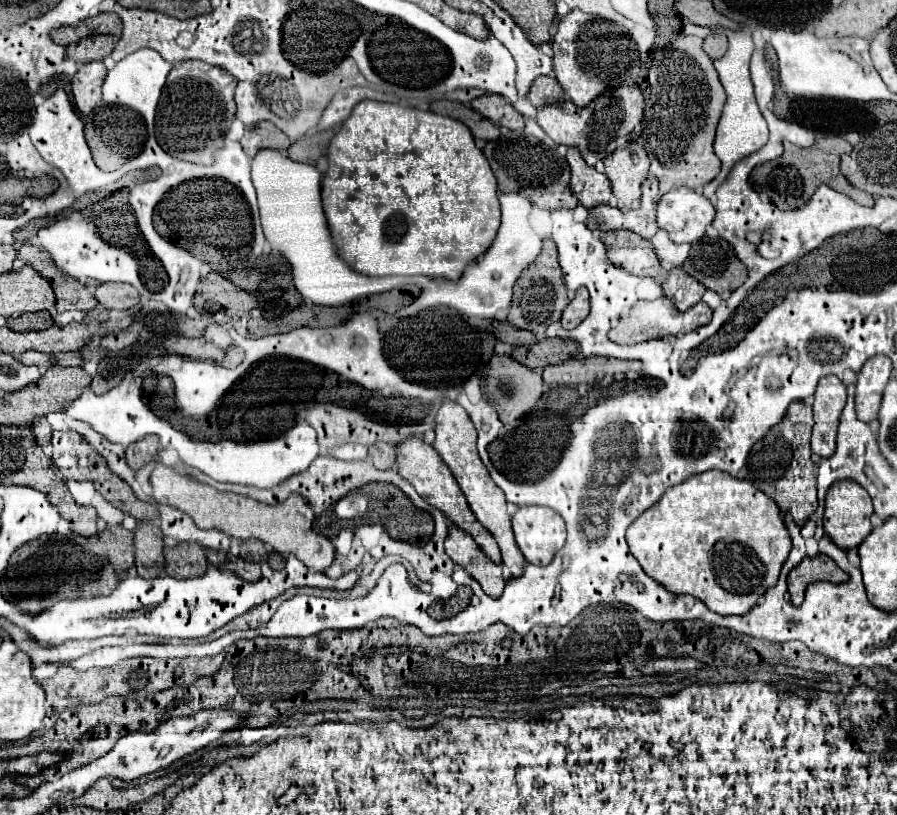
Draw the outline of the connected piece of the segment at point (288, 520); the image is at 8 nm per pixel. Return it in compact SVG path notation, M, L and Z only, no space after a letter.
M157 464L153 474L151 474L151 484L153 484L153 498L157 504L167 504L183 510L195 526L203 530L221 530L227 536L247 540L247 538L257 538L269 546L273 546L277 552L289 552L295 554L307 568L325 572L333 560L335 560L335 548L329 538L317 534L313 530L313 510L309 504L299 498L299 494L291 494L285 504L277 506L265 506L261 502L255 502L247 496L231 494L231 492L219 492L207 484L201 484L193 480L191 476L179 474L177 470Z

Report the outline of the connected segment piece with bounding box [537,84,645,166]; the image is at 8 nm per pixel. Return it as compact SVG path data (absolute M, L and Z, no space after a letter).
M625 84L595 98L587 108L577 108L573 106L573 102L543 106L537 110L537 122L557 144L575 146L581 152L581 156L587 160L587 164L595 166L597 162L613 154L619 142L623 142L631 134L631 130L641 122L643 106L645 106L645 98L641 90L635 86L629 88Z

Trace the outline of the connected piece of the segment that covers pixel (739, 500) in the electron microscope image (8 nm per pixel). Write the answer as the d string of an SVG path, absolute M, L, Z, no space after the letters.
M709 470L669 488L657 504L645 510L627 528L627 544L641 568L669 592L695 596L717 614L739 616L747 614L747 610L751 610L779 580L779 572L791 550L791 536L777 504L769 496L747 480Z

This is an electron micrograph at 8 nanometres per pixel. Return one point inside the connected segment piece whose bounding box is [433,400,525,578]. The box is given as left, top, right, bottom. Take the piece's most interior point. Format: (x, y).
(456, 441)

